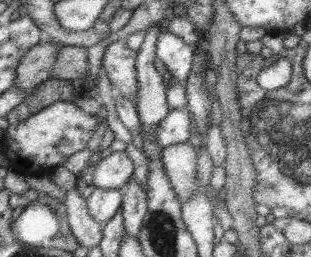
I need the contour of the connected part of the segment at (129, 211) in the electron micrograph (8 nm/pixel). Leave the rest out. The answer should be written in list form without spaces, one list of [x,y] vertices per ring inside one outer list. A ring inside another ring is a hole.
[[[130,178],[127,185],[120,190],[123,192],[121,214],[125,233],[137,239],[147,212],[147,195],[134,178]]]

